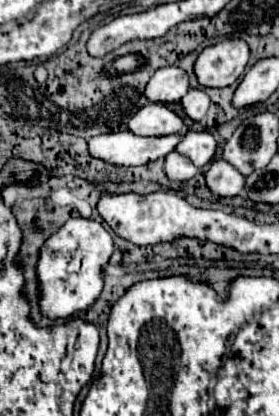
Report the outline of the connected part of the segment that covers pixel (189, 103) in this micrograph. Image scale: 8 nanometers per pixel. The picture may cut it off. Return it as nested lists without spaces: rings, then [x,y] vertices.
[[[190,90],[182,100],[180,100],[184,114],[192,120],[192,122],[202,122],[208,106],[210,106],[210,98],[206,96],[204,90]]]

